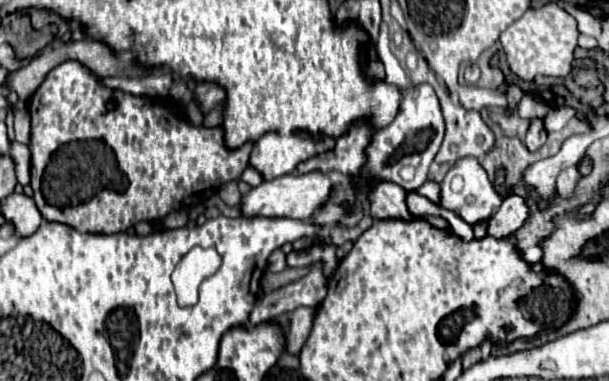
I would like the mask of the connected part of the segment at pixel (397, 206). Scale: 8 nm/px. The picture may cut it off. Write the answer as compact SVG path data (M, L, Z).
M382 181L378 183L372 193L370 193L370 213L376 221L382 219L404 219L404 221L414 221L414 217L408 207L406 207L406 195L408 191L402 189L400 185Z

